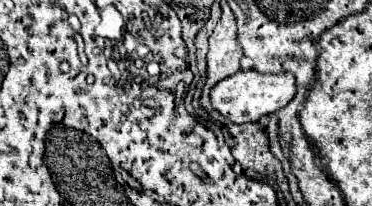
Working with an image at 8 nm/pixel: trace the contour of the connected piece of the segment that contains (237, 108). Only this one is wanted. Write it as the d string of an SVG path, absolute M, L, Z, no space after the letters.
M250 69L250 71L236 71L234 75L216 83L210 93L210 99L212 99L212 107L218 109L230 121L252 123L252 121L258 121L262 115L274 113L282 105L290 103L294 93L296 93L296 81L292 73L268 75L268 73L258 73Z

